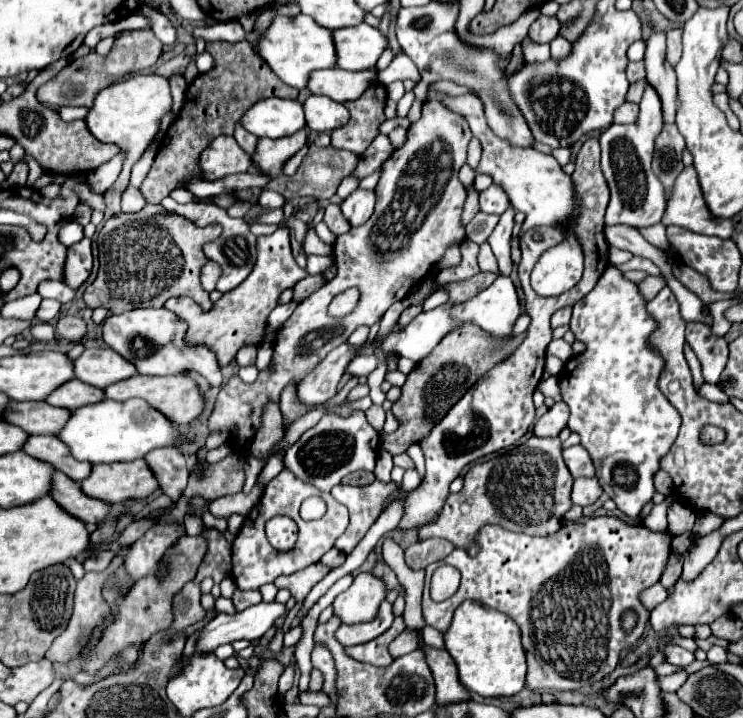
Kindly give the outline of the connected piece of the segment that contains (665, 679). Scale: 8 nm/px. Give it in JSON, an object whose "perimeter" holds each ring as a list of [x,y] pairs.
{"perimeter":[[[679,671],[679,673],[673,673],[673,675],[661,675],[661,677],[657,677],[657,685],[661,689],[673,689],[673,693],[675,693],[683,685],[685,679],[687,679],[687,673]]]}

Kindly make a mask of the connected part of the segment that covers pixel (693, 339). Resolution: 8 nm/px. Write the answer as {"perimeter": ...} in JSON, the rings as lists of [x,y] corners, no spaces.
{"perimeter":[[[687,323],[687,343],[701,361],[703,379],[717,383],[727,365],[727,341],[713,335],[713,331],[703,323]]]}

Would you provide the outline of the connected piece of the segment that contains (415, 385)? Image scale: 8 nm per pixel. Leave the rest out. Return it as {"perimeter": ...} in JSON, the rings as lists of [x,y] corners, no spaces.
{"perimeter":[[[465,323],[451,333],[447,333],[441,343],[429,353],[423,361],[415,365],[415,369],[409,373],[401,399],[393,405],[393,415],[399,421],[399,429],[391,435],[381,437],[383,449],[387,449],[393,455],[405,453],[409,445],[421,443],[421,437],[429,435],[429,429],[441,417],[495,365],[501,363],[507,355],[507,345],[501,345],[501,349],[493,351],[491,337],[477,325]]]}

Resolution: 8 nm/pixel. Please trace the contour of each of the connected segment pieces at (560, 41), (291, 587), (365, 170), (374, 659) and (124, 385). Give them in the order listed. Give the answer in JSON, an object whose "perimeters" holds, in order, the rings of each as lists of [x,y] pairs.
{"perimeters":[[[[555,37],[555,39],[549,43],[549,47],[551,47],[551,57],[557,59],[557,61],[565,59],[565,57],[571,53],[571,43],[565,41],[563,37]]],[[[315,563],[315,565],[309,565],[307,569],[303,571],[297,571],[293,575],[287,575],[287,577],[277,577],[277,581],[273,583],[277,589],[287,589],[297,601],[303,601],[307,597],[307,593],[311,591],[311,587],[315,583],[319,583],[331,569],[323,563]]],[[[381,133],[381,135],[369,145],[369,149],[361,155],[359,165],[357,165],[357,169],[353,171],[353,175],[359,175],[361,179],[367,177],[367,175],[371,175],[377,167],[381,167],[381,165],[385,163],[385,159],[387,159],[391,153],[393,153],[393,149],[387,149],[387,135]]],[[[397,617],[397,619],[393,621],[391,629],[389,629],[385,635],[369,641],[369,643],[363,643],[363,645],[347,647],[345,653],[347,653],[349,657],[353,657],[355,661],[369,663],[369,665],[375,665],[375,667],[385,667],[385,665],[389,665],[389,663],[393,661],[393,657],[389,655],[387,647],[389,647],[389,643],[391,643],[403,629],[405,629],[403,617]]],[[[133,375],[129,379],[123,379],[119,383],[113,383],[109,387],[103,389],[107,399],[115,399],[115,401],[127,401],[133,397],[139,397],[143,401],[147,401],[149,405],[153,405],[153,409],[165,413],[165,417],[169,417],[169,421],[173,421],[175,425],[187,425],[191,423],[201,411],[203,411],[203,395],[197,389],[195,381],[189,377],[147,377],[147,375]]]]}

